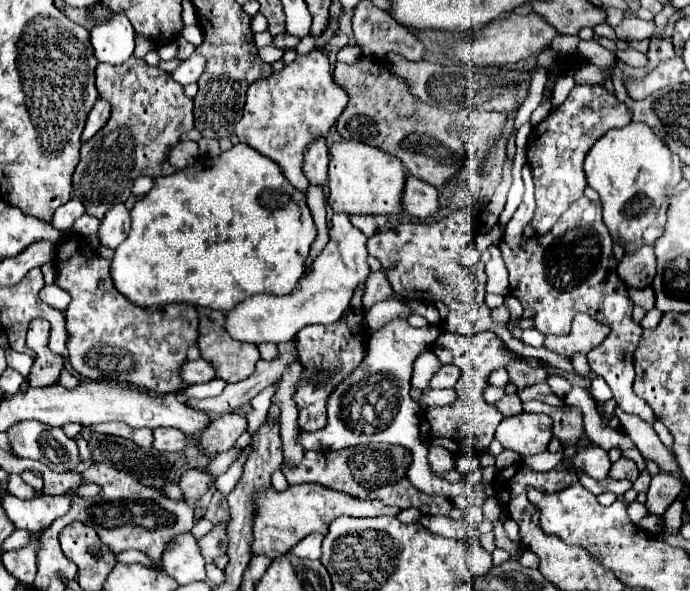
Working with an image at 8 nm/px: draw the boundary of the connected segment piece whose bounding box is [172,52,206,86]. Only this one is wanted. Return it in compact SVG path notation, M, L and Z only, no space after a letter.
M194 52L188 60L184 60L184 62L172 72L172 78L176 78L176 82L180 82L182 86L192 84L192 82L198 82L198 78L200 78L202 72L204 72L204 64L206 64L204 56Z

